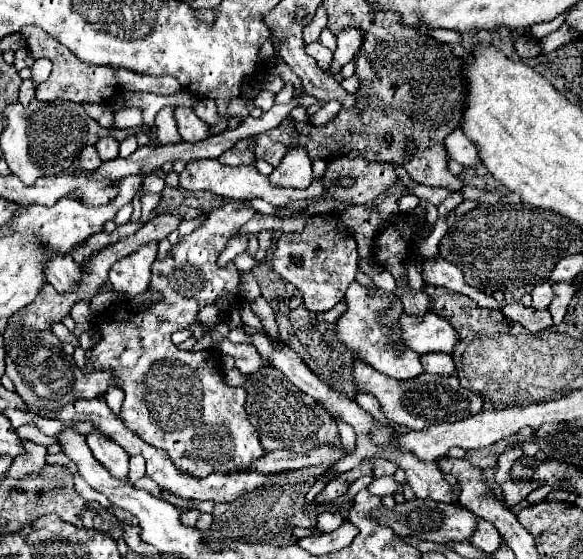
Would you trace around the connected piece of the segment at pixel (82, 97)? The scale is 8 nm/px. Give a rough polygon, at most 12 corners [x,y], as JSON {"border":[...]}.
{"border":[[41,28],[21,30],[51,76],[37,98],[101,104],[117,92],[107,66],[91,66]]}

